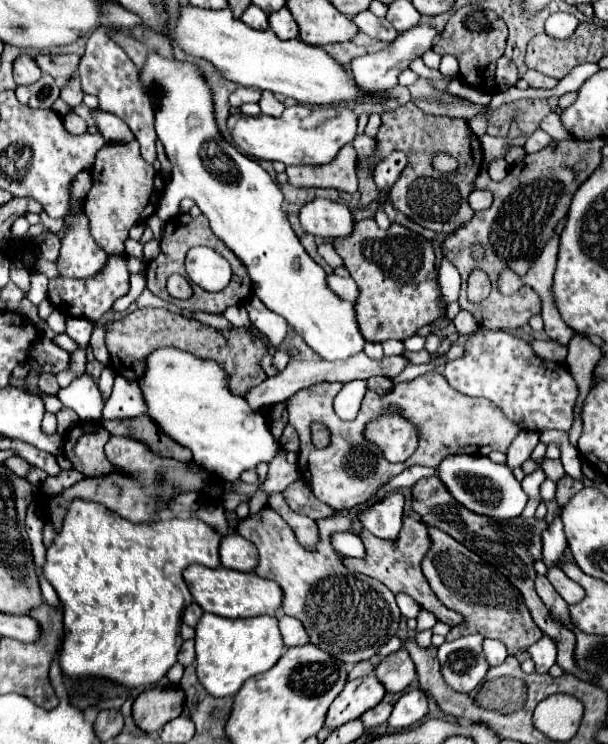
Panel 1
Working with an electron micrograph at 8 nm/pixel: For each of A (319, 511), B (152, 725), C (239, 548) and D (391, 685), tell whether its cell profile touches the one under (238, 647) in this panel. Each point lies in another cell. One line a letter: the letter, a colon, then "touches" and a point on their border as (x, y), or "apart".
A: apart
B: apart
C: apart
D: apart

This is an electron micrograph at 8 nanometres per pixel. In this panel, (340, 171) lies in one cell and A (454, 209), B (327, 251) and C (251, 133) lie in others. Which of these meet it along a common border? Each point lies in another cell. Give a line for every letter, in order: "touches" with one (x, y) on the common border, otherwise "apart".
A: touches (356, 175)
B: apart
C: touches (320, 165)

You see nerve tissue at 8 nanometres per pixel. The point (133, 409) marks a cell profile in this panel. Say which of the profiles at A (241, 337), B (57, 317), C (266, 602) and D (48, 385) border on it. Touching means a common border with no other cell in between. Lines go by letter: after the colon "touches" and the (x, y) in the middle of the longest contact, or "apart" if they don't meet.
A: touches (126, 378)
B: apart
C: apart
D: apart

